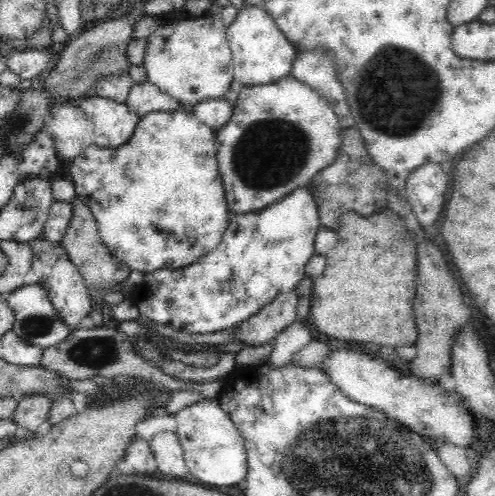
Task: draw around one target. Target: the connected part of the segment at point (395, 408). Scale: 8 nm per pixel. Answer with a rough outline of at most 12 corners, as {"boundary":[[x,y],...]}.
{"boundary":[[331,352],[321,371],[350,400],[464,448],[462,396],[374,354]]}

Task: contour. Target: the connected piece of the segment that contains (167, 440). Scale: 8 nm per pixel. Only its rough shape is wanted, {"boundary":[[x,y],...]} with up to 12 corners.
{"boundary":[[175,431],[149,441],[158,472],[166,478],[189,474]]}

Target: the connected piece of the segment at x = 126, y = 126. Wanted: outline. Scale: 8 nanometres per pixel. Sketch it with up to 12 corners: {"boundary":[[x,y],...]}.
{"boundary":[[98,95],[80,107],[99,148],[126,144],[140,120],[125,102]]}

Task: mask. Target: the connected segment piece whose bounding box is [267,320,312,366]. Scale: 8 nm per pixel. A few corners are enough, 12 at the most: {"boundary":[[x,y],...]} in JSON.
{"boundary":[[296,320],[276,336],[267,362],[287,365],[308,342]]}

